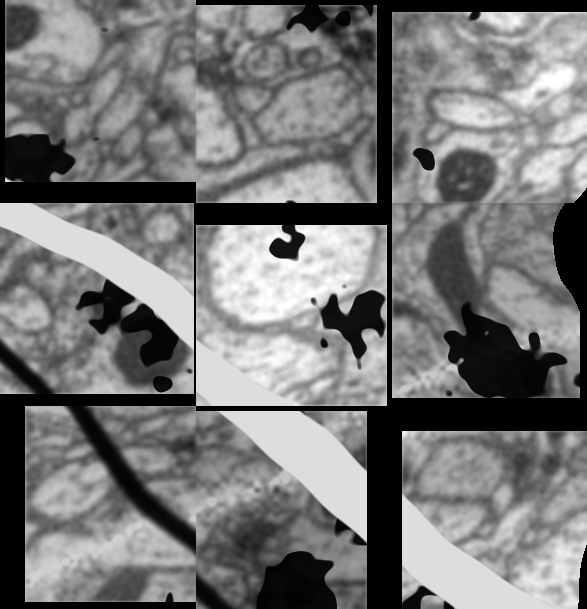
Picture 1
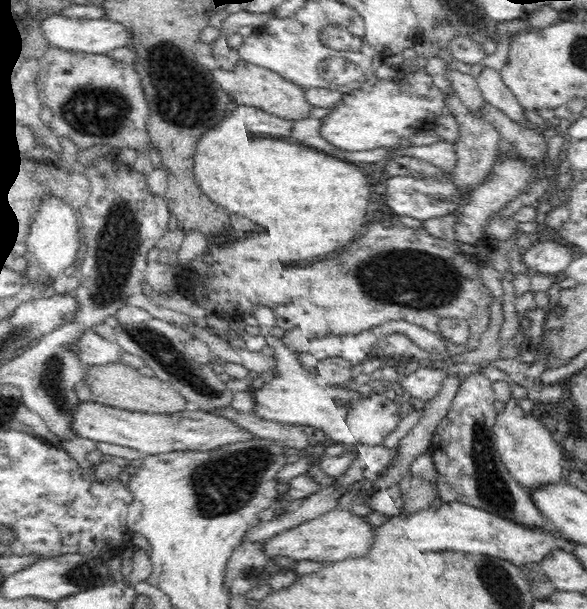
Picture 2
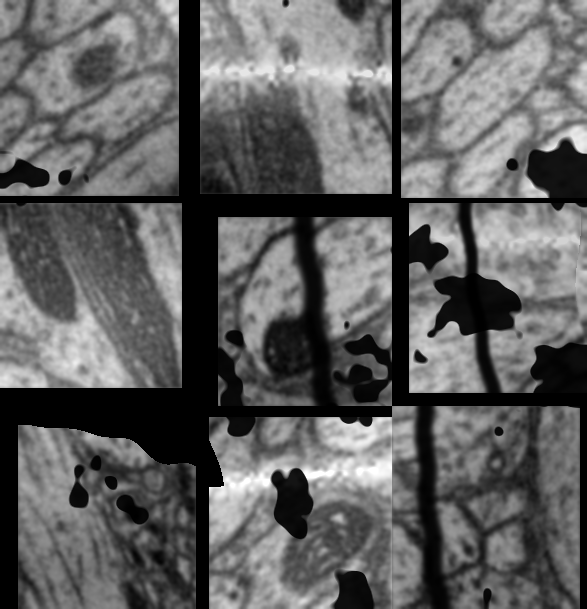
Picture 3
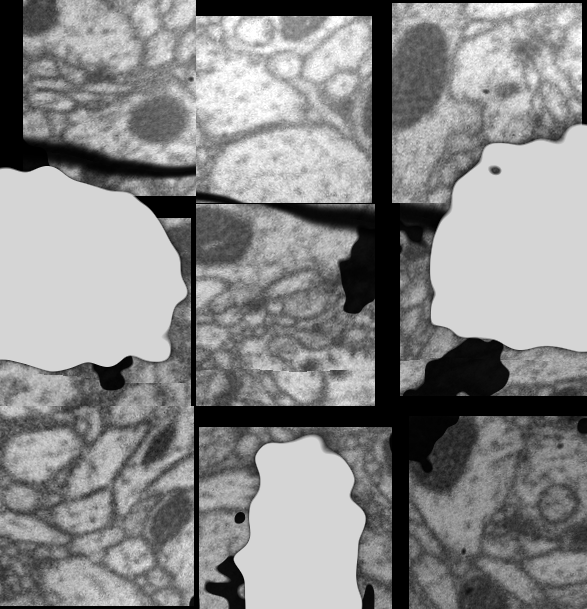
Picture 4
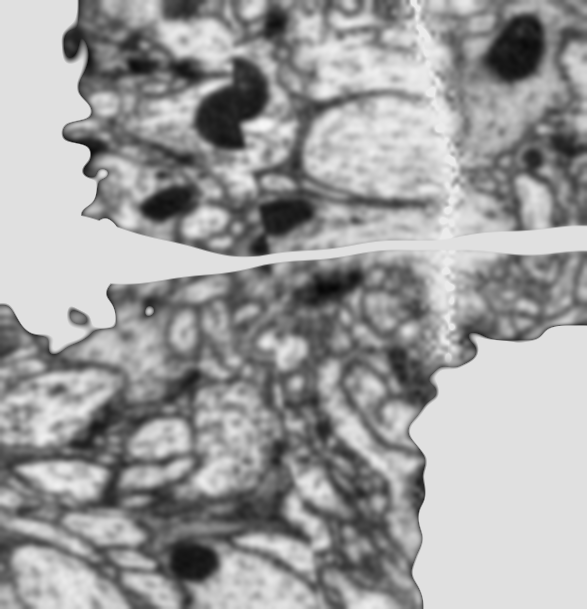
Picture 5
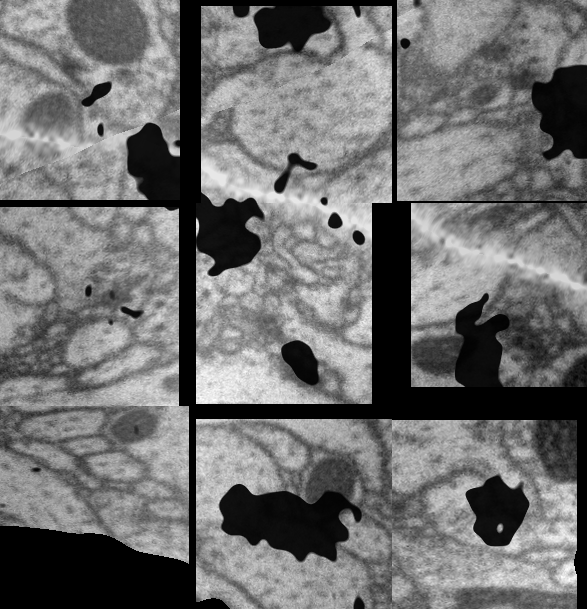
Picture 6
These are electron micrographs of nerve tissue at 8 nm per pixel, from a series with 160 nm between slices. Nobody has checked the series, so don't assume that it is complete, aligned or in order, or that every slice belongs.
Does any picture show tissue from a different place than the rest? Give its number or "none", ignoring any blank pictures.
3

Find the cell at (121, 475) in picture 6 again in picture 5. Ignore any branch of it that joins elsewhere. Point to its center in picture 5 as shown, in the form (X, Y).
(158, 591)

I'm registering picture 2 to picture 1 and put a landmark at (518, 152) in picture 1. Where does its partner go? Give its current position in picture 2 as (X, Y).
(42, 69)

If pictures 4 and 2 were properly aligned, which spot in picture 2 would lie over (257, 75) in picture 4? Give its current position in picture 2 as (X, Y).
(337, 107)

